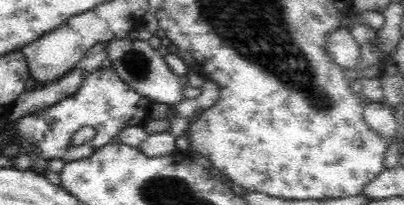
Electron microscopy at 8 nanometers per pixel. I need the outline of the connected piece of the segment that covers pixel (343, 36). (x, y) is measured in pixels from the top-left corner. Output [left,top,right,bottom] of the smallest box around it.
[324,27,361,69]

